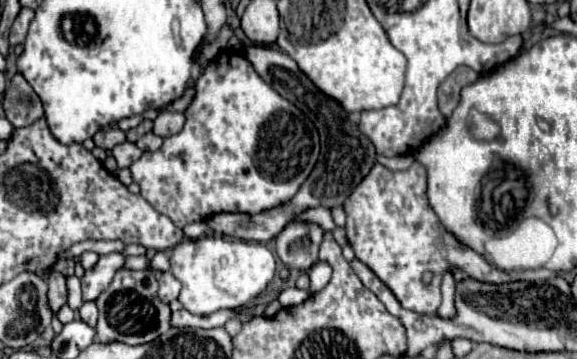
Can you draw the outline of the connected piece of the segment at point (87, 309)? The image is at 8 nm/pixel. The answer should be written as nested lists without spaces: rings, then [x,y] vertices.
[[[95,301],[83,303],[81,309],[79,309],[79,313],[81,313],[81,319],[85,323],[89,323],[91,327],[95,327],[95,323],[97,323],[97,305],[95,305]]]

